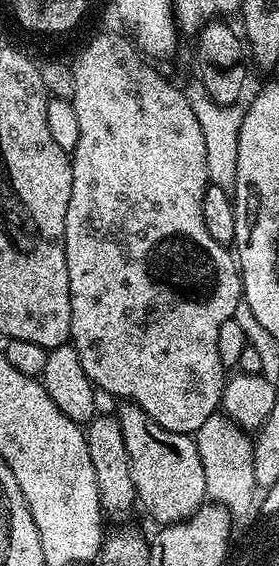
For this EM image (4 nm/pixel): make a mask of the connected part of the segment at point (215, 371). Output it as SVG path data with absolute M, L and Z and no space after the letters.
M122 32L119 33L99 33L79 54L75 61L70 62L73 71L73 95L68 100L65 97L51 97L45 107L45 121L49 123L49 131L53 135L53 140L61 151L69 154L71 159L71 170L73 171L73 191L69 195L69 211L65 211L65 255L67 256L67 266L69 267L69 291L71 292L71 339L70 344L74 345L77 355L81 355L81 367L85 367L85 375L89 375L91 382L95 384L96 390L112 393L115 397L123 397L124 402L141 407L153 423L165 427L165 431L174 433L195 434L210 416L217 413L223 399L223 382L225 380L225 367L221 363L221 355L217 355L217 335L221 332L221 323L234 318L237 307L243 301L243 280L239 277L239 267L233 256L232 250L226 245L218 245L209 235L205 228L205 218L201 216L201 199L205 199L205 191L208 187L207 168L205 167L205 139L201 136L201 127L197 124L197 115L193 115L193 107L189 103L186 92L182 88L178 89L171 81L166 81L152 62L145 59L144 54Z

